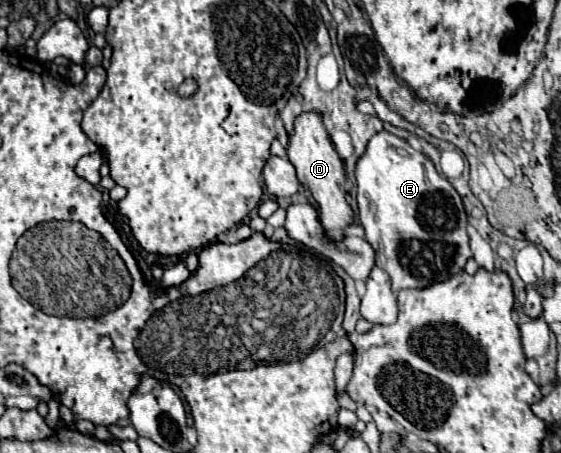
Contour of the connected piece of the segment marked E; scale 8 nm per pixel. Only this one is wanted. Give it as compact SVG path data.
M381 131L369 141L365 155L357 161L355 179L359 217L365 229L365 239L377 253L377 265L391 275L393 291L399 293L401 289L425 289L433 283L447 281L451 275L465 269L465 263L471 257L467 215L459 193L445 177L435 171L427 155L415 151L407 141Z

